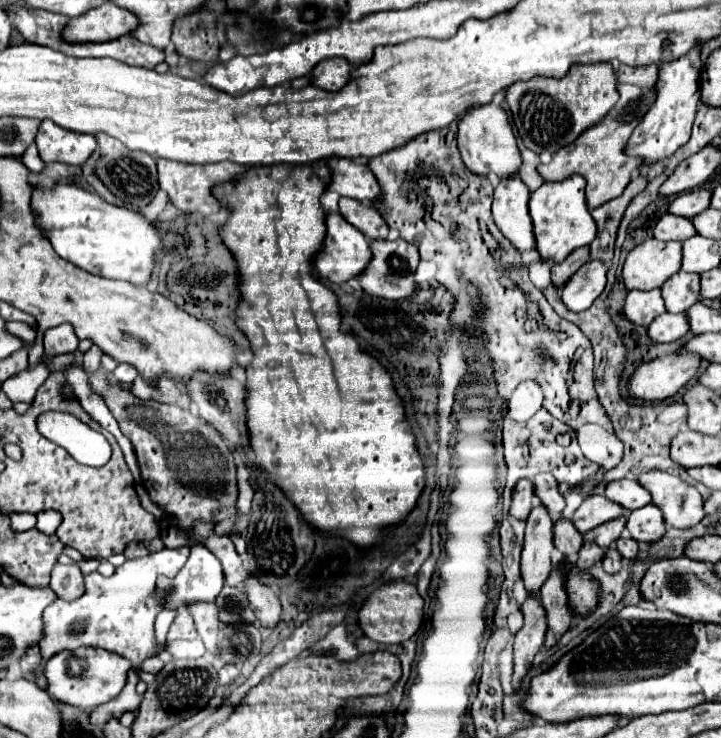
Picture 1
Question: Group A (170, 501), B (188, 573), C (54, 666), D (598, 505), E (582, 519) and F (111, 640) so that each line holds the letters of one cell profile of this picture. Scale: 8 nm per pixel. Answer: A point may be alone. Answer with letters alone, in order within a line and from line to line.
A
B
C
D E
F

